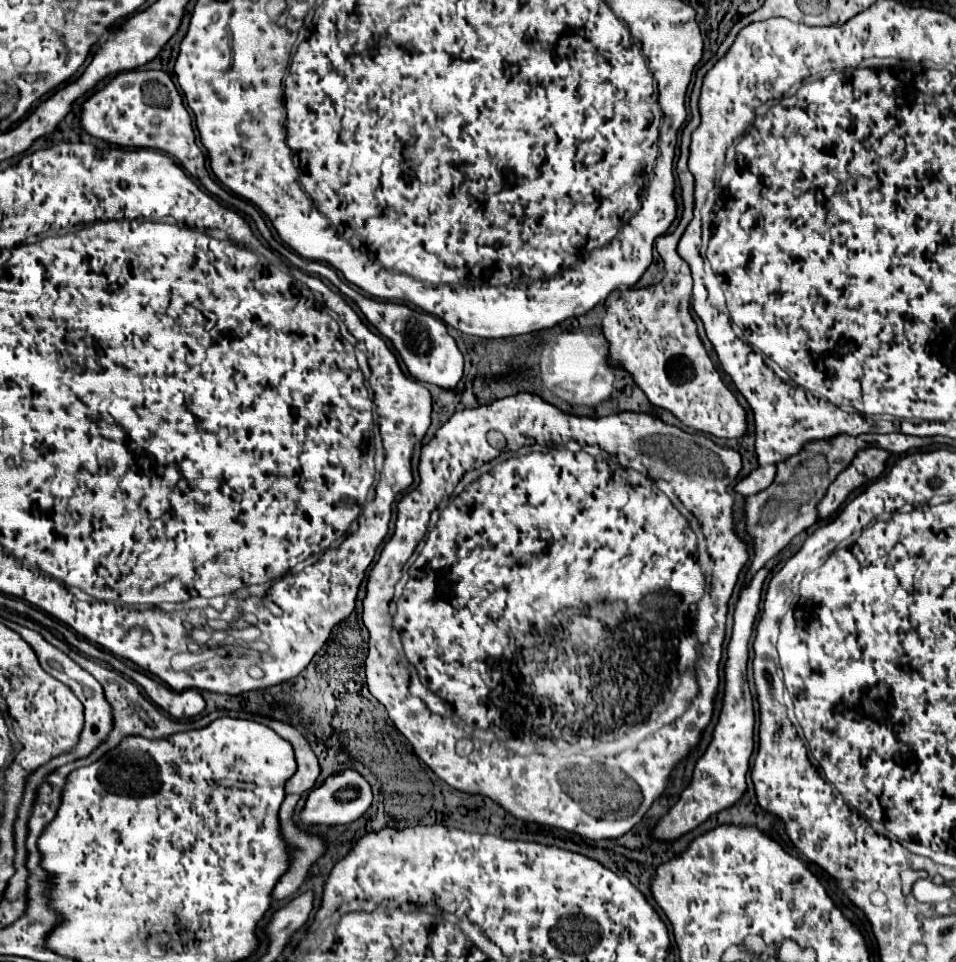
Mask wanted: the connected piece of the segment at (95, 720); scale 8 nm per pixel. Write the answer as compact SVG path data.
M6 622L6 624L8 624L8 628L12 628L14 632L18 632L18 634L32 646L32 650L36 652L36 656L38 656L38 660L40 660L40 666L42 666L48 674L52 674L56 680L64 682L64 684L76 694L76 698L78 698L78 700L82 702L82 706L84 706L84 728L82 728L82 732L80 732L80 740L76 742L76 748L72 748L72 752L64 752L64 756L56 756L56 760L50 760L50 764L44 764L44 766L36 768L36 772L32 772L32 776L28 778L28 786L24 788L24 796L30 798L34 784L40 786L40 782L46 778L46 774L50 774L54 768L58 768L58 766L62 766L62 764L68 764L68 762L74 762L74 760L78 760L78 758L88 756L88 754L108 736L108 732L112 730L112 714L110 714L110 704L108 704L106 698L104 698L102 686L98 684L98 680L96 680L94 676L90 676L86 670L82 670L82 668L80 668L72 658L68 658L62 650L58 650L58 648L52 646L52 644L48 644L38 632L28 630L28 628L24 628L24 626L20 626L20 624L14 624L14 622Z

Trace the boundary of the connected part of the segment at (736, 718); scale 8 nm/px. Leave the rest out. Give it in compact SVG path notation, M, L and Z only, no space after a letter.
M762 568L748 588L742 590L740 600L734 610L734 632L732 640L728 644L728 660L724 666L724 698L722 698L722 712L718 718L718 724L714 728L712 742L706 750L706 754L698 760L694 768L692 784L682 792L680 800L664 814L658 824L652 828L652 840L658 842L674 842L686 832L694 830L698 824L702 824L708 816L730 808L746 790L746 772L750 764L750 756L754 750L754 708L752 708L752 696L746 680L746 662L748 662L748 640L752 636L754 620L758 614L758 602L762 592L762 582L766 578L768 570Z

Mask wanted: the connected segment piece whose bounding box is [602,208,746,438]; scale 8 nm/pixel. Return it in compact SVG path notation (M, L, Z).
M684 208L676 230L666 236L660 236L660 240L656 240L660 258L664 260L664 266L666 266L666 276L660 282L662 286L624 288L624 290L620 290L620 296L616 300L606 302L606 314L602 318L602 334L608 340L608 348L610 348L608 364L612 364L612 368L626 370L632 376L634 384L646 394L646 398L654 406L670 410L692 432L710 434L714 438L740 438L746 432L746 412L742 410L736 396L728 390L728 386L722 382L720 374L716 372L708 352L704 350L704 346L698 338L696 322L688 314L692 276L690 276L688 264L678 256L676 246L678 246L678 240L684 234L690 220L692 220L692 210Z

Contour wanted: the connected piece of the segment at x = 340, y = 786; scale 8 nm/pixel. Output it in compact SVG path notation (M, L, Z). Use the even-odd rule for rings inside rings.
M352 768L342 770L338 774L332 774L324 780L322 786L314 788L308 794L306 806L302 810L302 818L310 824L350 824L358 820L372 804L372 790L370 784L364 780L364 776Z

